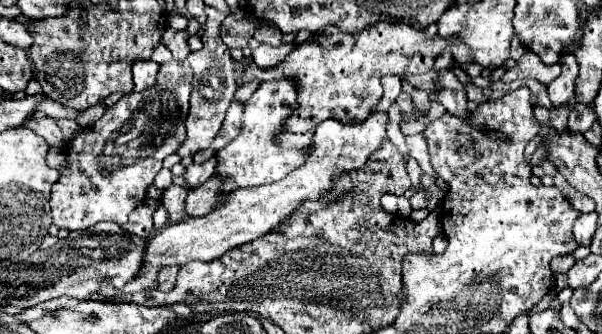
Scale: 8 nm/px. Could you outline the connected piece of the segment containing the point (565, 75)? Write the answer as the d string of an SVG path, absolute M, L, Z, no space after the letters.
M565 53L565 57L561 57L561 65L563 65L563 71L561 71L559 79L555 79L547 85L547 93L549 93L553 109L559 109L569 103L569 99L573 97L575 79L579 75L579 65L573 55Z

